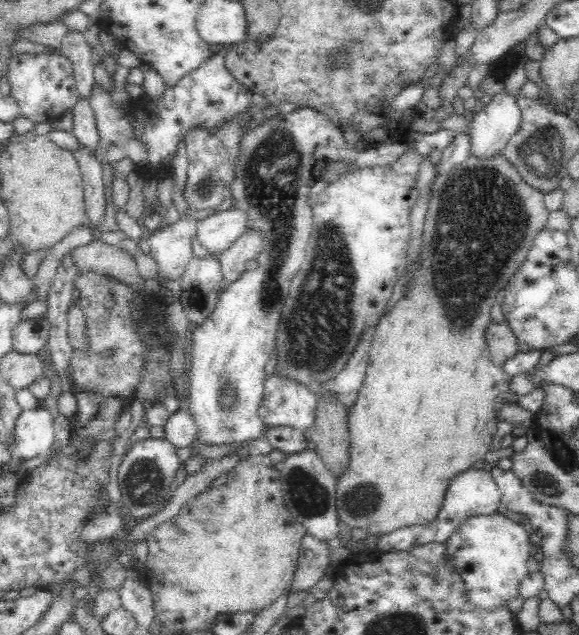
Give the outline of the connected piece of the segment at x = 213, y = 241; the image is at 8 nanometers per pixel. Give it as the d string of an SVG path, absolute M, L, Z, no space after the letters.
M231 206L200 221L197 240L218 257L248 229L248 222L241 209Z

